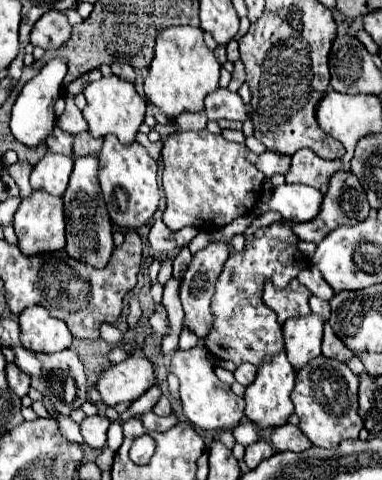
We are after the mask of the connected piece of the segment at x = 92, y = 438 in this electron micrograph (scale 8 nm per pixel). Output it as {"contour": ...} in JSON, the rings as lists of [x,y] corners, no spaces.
{"contour":[[[89,416],[81,422],[81,434],[85,442],[91,448],[103,448],[107,442],[107,428],[109,428],[109,418],[105,416]]]}

